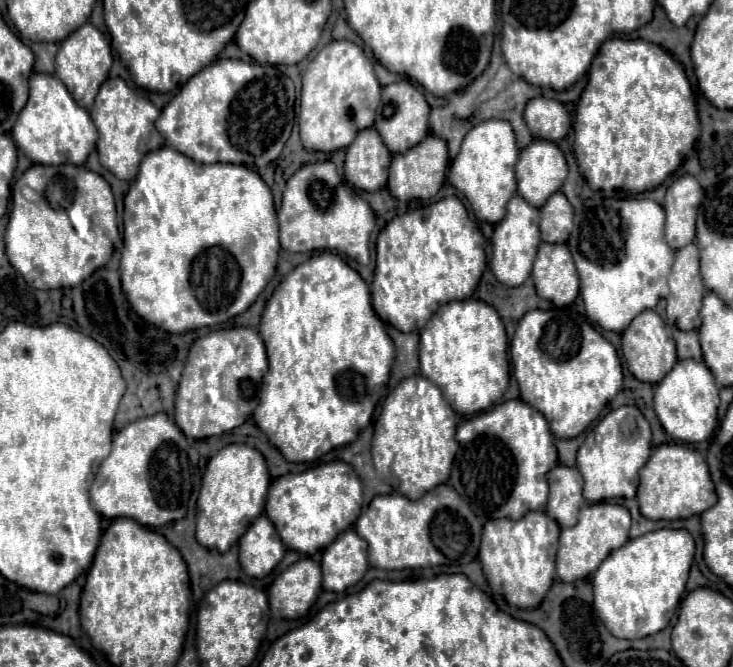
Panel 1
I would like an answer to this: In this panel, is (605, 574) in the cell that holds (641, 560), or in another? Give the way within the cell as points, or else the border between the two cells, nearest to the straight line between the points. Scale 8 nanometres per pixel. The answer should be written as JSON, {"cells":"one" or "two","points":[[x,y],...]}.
{"cells":"one","points":[[631,578],[605,569]]}

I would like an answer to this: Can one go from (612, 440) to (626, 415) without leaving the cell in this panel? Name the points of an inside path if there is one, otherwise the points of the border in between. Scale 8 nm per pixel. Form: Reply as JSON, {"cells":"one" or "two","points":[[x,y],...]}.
{"cells":"one","points":[[626,433]]}

